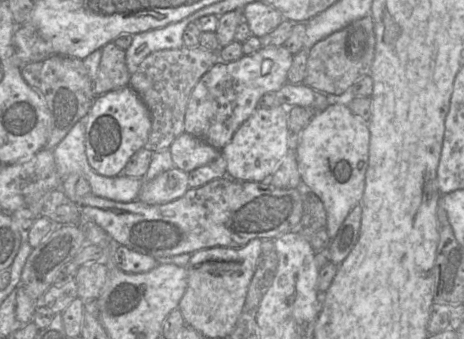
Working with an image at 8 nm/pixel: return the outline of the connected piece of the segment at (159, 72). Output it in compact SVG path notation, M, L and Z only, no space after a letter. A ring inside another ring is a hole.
M182 47L179 49L160 50L148 55L130 75L129 86L138 94L148 108L151 116L151 130L144 147L152 152L169 149L172 142L185 132L184 119L192 90L202 76L216 63L221 61L217 51L200 47Z

